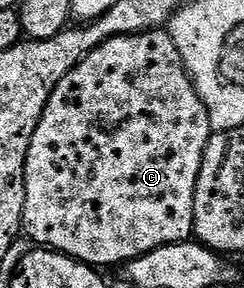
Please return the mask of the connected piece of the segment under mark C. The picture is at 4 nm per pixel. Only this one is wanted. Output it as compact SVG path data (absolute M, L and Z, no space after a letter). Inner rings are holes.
M153 30L110 38L105 44L95 48L58 82L57 88L49 96L49 102L41 121L38 122L38 128L34 131L25 166L26 202L23 227L26 229L26 236L28 232L27 239L33 245L50 248L53 252L61 252L74 257L75 260L81 260L83 264L93 266L101 266L100 264L124 266L138 259L139 256L146 255L147 252L189 239L194 232L194 194L202 170L204 151L208 139L213 134L210 114L195 84L192 83L191 76L184 68L182 58L178 54L178 46L174 46L174 38L167 30Z

